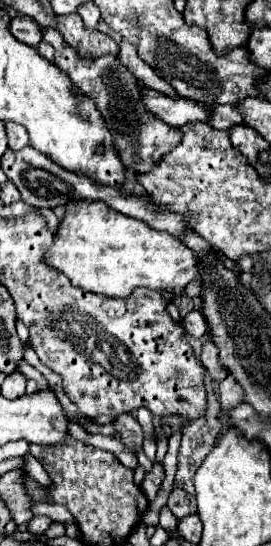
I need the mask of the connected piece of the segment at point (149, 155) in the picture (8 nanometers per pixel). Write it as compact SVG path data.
M46 28L44 32L44 42L52 44L56 50L54 64L64 74L68 74L76 92L90 96L96 102L98 112L102 114L108 130L112 132L112 146L118 152L124 168L132 170L136 176L150 172L150 168L154 168L162 160L162 156L166 156L174 150L174 146L180 144L182 132L162 122L144 106L138 80L116 56L106 54L98 58L82 58L74 48L70 48L70 44L66 44L60 36L54 34L58 32L54 32L52 28Z

